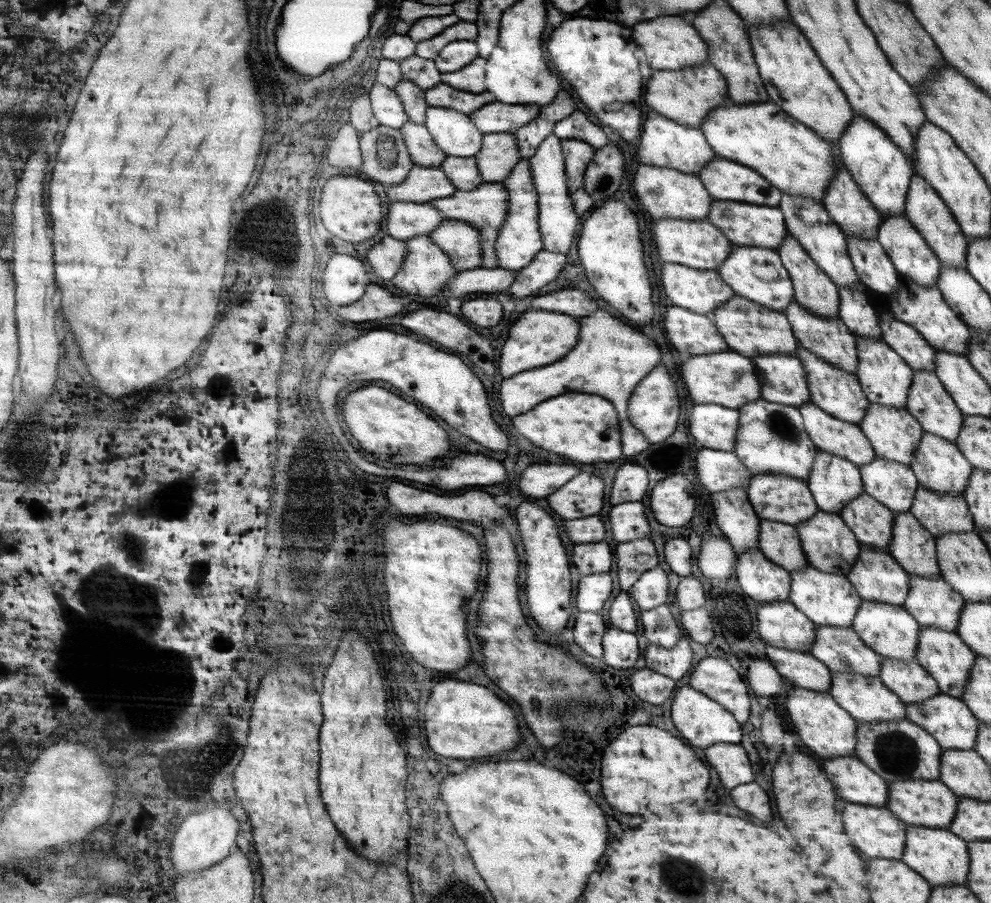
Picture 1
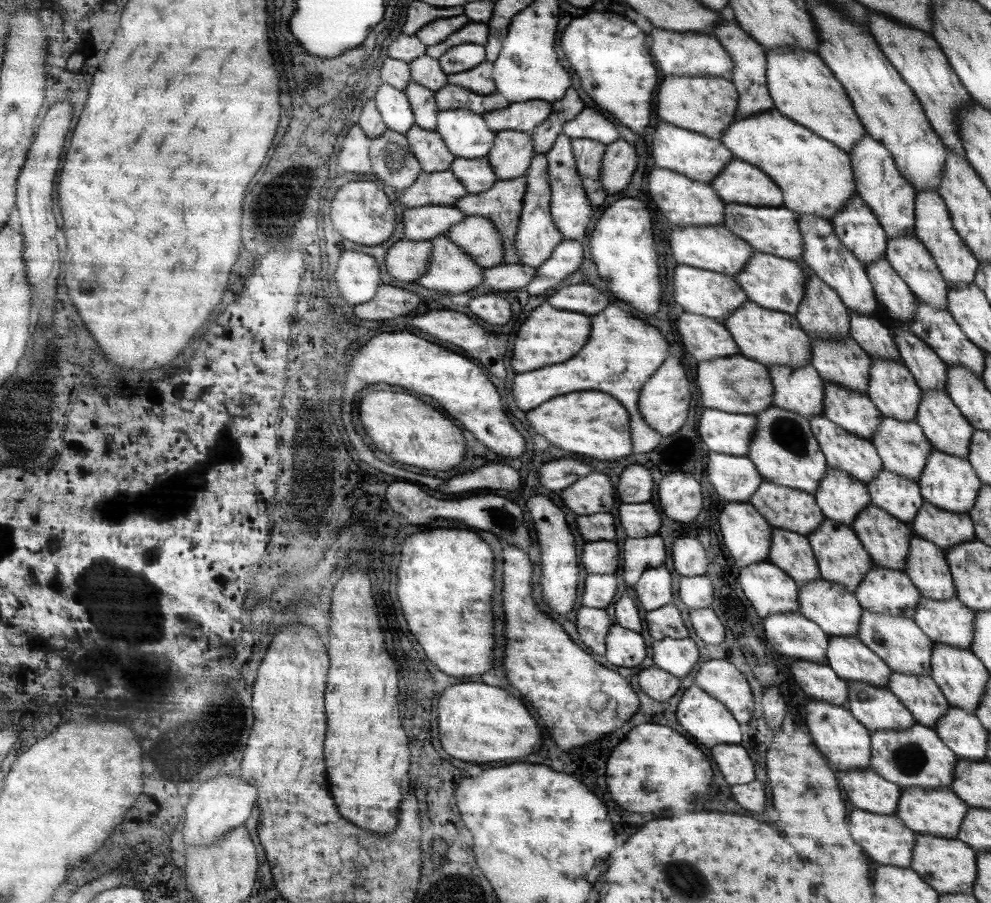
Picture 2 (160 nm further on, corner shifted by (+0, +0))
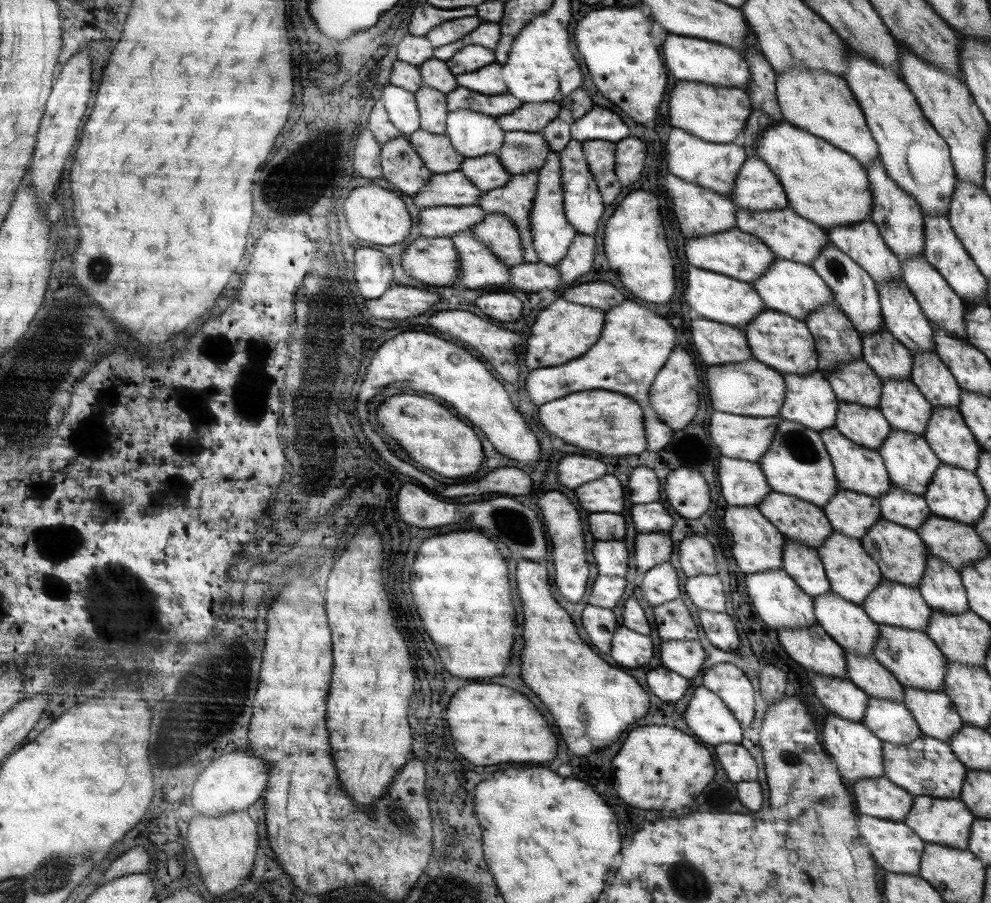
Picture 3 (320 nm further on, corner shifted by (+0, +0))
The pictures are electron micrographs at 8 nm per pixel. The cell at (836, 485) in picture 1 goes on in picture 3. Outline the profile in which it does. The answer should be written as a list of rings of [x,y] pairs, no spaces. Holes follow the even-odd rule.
[[[840,485],[823,511],[833,530],[856,540],[863,539],[866,532],[881,519],[880,504],[877,500],[851,492],[847,488],[840,488]]]

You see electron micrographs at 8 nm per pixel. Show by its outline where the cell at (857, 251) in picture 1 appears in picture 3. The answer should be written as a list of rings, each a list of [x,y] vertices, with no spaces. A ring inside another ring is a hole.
[[[901,280],[879,284],[880,312],[884,319],[884,329],[887,329],[897,341],[913,352],[935,352],[934,330],[931,322],[924,315],[916,297],[909,292]]]

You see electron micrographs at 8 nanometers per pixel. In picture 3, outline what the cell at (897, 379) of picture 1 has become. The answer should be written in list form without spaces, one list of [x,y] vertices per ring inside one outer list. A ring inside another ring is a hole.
[[[908,379],[883,380],[878,408],[893,430],[923,436],[933,407]]]

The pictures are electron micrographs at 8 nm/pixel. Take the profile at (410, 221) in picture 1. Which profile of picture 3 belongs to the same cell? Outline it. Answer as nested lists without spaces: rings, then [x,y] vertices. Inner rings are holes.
[[[478,205],[421,208],[418,212],[420,236],[450,238],[458,232],[469,231],[486,215]]]

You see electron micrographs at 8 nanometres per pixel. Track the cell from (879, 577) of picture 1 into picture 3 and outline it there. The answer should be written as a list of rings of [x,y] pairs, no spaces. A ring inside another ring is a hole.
[[[884,576],[876,590],[870,592],[860,606],[878,625],[886,624],[923,633],[927,633],[932,615],[932,609],[925,604],[918,588],[886,580]]]

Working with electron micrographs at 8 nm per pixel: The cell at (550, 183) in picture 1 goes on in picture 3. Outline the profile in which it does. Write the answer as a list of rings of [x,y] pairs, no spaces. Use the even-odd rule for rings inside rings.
[[[569,140],[563,150],[558,153],[562,164],[562,191],[564,192],[564,213],[565,217],[577,232],[582,235],[591,236],[595,234],[599,226],[599,218],[603,214],[603,203],[600,189],[594,176],[588,168],[588,161],[585,158],[583,144],[581,141]]]

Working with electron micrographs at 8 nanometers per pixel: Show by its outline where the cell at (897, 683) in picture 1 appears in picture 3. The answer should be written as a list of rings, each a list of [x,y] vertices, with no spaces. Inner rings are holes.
[[[915,688],[903,690],[903,704],[916,719],[920,731],[925,736],[949,743],[963,725],[950,698],[943,691],[921,691]]]

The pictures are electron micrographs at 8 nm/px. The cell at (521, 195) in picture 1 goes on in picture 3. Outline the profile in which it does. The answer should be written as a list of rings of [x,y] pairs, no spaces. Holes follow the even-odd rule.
[[[550,151],[546,163],[538,172],[536,198],[532,204],[530,231],[532,232],[533,248],[539,260],[546,265],[555,267],[566,255],[567,249],[575,235],[578,234],[573,224],[566,219],[564,213],[564,192],[562,191],[562,164],[558,153]]]

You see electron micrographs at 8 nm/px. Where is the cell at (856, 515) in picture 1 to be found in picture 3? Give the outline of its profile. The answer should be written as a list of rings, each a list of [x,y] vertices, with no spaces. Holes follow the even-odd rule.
[[[880,520],[860,540],[865,552],[879,566],[880,572],[886,580],[897,581],[912,588],[918,588],[922,576],[925,575],[927,547],[923,544],[919,534],[913,529],[905,528],[904,525],[895,524],[893,521]]]

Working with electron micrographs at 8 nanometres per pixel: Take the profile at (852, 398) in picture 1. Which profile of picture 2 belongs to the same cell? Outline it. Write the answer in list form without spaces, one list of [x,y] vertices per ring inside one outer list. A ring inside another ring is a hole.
[[[832,382],[824,384],[823,416],[845,432],[871,441],[882,416],[868,396]]]

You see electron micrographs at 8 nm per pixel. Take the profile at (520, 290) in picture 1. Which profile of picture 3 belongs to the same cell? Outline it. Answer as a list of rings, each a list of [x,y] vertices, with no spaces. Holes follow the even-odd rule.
[[[581,233],[575,235],[563,260],[555,266],[561,284],[573,282],[581,274],[589,272],[589,268],[593,264],[594,250],[593,235],[587,236]]]

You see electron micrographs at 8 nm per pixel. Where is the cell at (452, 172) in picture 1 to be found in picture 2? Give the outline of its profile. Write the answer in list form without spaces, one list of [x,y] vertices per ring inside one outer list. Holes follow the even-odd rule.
[[[456,157],[453,159],[450,171],[463,184],[467,193],[485,192],[497,181],[487,157],[469,159]]]

